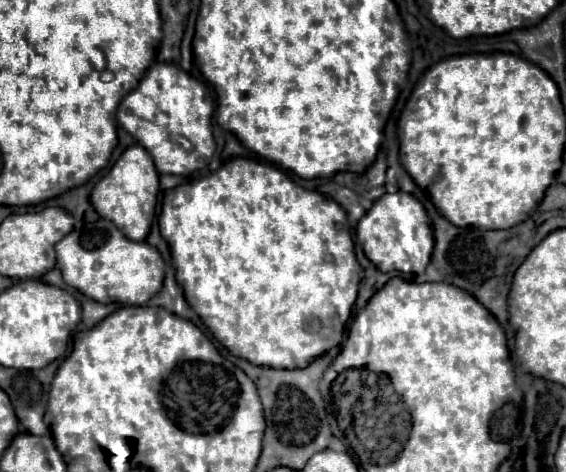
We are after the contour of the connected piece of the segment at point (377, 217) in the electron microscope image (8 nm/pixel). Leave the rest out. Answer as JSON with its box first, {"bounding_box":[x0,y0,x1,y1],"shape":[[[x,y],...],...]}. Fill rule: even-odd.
{"bounding_box":[356,192,434,274],"shape":[[[408,192],[384,194],[358,222],[356,236],[364,248],[364,254],[376,264],[380,272],[412,272],[422,274],[430,262],[434,248],[432,226],[424,206]]]}

